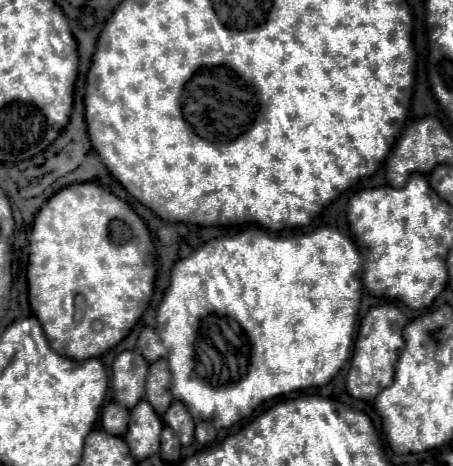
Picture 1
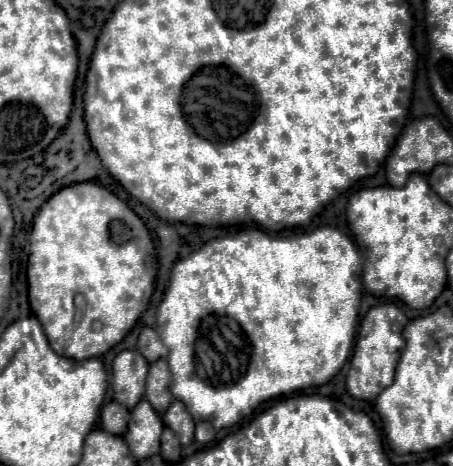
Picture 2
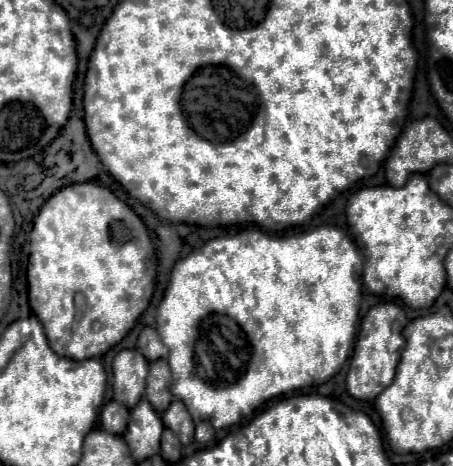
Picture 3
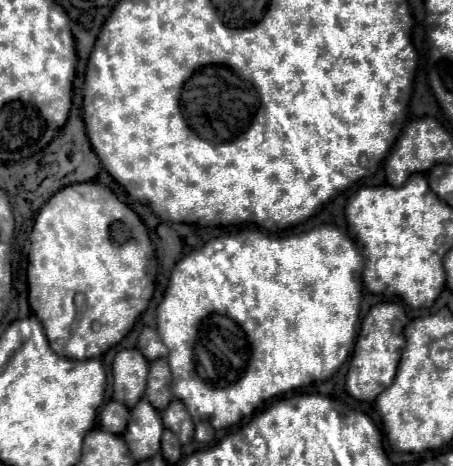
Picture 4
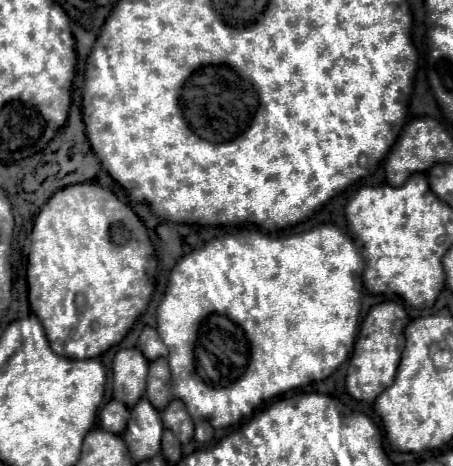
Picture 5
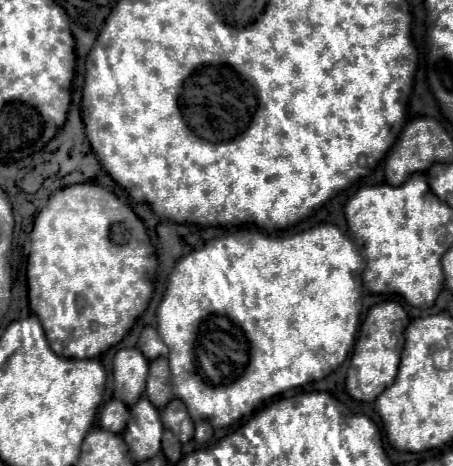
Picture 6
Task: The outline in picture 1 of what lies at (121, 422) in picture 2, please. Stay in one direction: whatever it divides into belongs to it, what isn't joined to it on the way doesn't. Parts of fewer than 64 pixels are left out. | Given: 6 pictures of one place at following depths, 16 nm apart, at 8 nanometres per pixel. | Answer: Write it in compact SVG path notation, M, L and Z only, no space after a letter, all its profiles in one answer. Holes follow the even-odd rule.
M116 402L106 404L104 410L102 410L102 428L104 428L108 434L124 436L126 426L128 426L128 420L130 420L128 408L124 408L124 406L116 404Z

